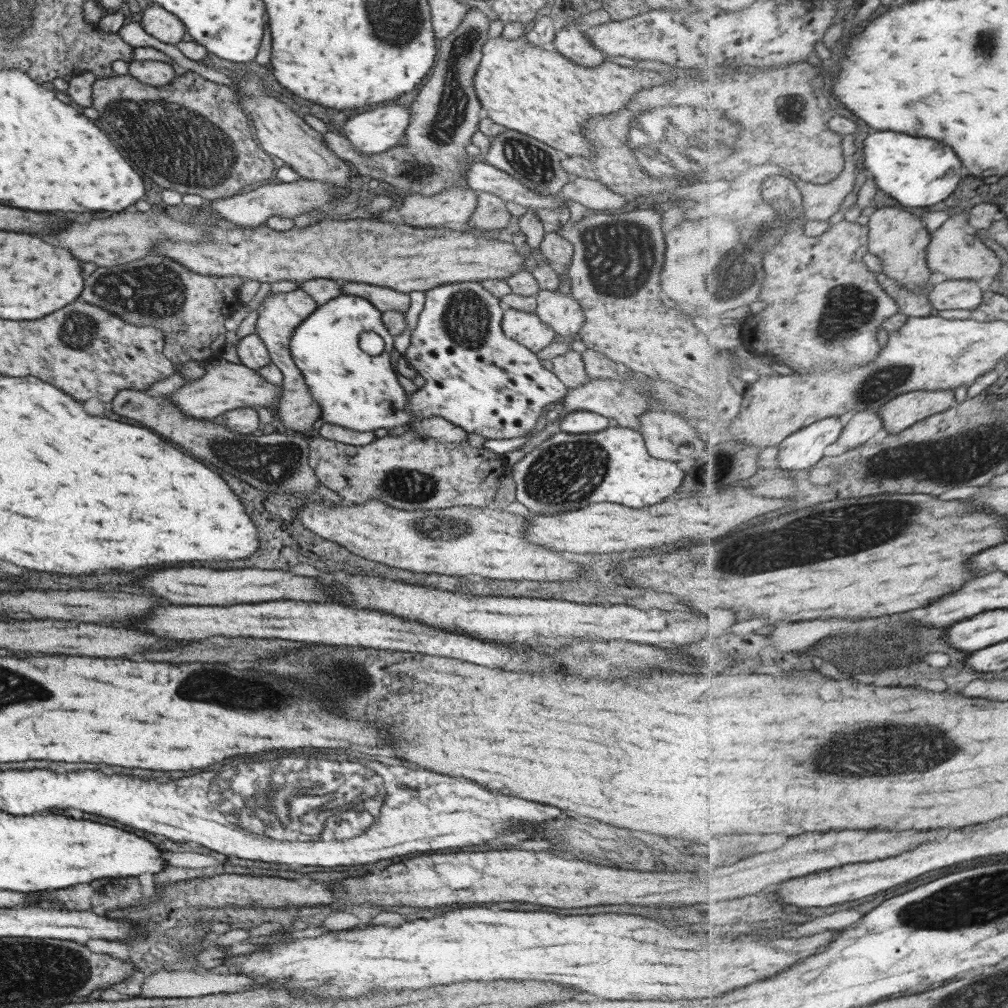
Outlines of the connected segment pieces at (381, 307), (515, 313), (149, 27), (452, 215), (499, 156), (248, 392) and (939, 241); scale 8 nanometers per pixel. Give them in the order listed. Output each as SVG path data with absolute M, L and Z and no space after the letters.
M346 281L341 282L341 289L345 295L359 296L369 300L381 313L390 310L405 313L410 308L410 295L392 288Z
M505 307L501 327L508 338L517 340L533 353L550 346L552 340L558 337L558 334L543 323L535 312L513 308Z
M158 5L148 7L140 17L143 29L150 36L164 42L164 44L178 46L186 36L184 23L174 14L167 12Z
M470 187L442 188L433 195L410 193L399 209L403 223L418 228L444 227L450 222L468 223L478 206L479 192Z
M506 129L491 138L491 145L484 152L486 163L519 180L526 188L538 194L560 195L561 188L568 184L568 173L561 165L562 153L527 134Z
M225 359L206 364L204 376L191 379L190 383L176 389L172 394L164 395L171 400L171 404L178 405L187 418L214 419L234 409L274 406L282 391L282 386L266 382L262 371L257 372L242 363L236 364Z
M965 209L961 214L954 215L933 235L929 246L929 265L933 272L942 272L948 280L976 280L987 284L996 283L1001 275L1002 259L993 248L988 248L975 231L970 228L971 214Z

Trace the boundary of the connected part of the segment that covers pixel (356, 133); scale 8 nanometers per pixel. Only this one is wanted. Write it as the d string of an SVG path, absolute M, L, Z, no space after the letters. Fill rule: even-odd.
M399 104L380 106L358 114L345 124L345 137L362 154L380 154L400 142L412 118L408 109Z

